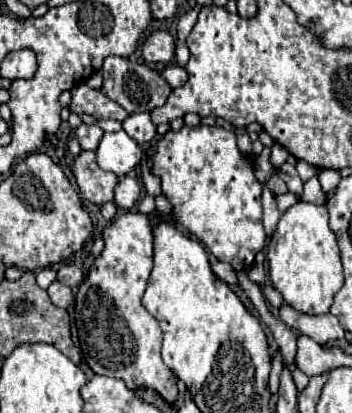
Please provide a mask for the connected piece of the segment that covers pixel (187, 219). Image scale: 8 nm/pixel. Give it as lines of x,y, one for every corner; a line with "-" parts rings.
184,125
178,131
168,131
156,143
156,153
152,157
152,173
160,179
160,187
164,197
168,199
172,211
168,219
182,223
206,249
220,261
230,263
236,271
248,269
254,263
254,255
264,247
266,233
262,227
262,183
254,175
254,163
246,157
238,145
236,135
224,127

